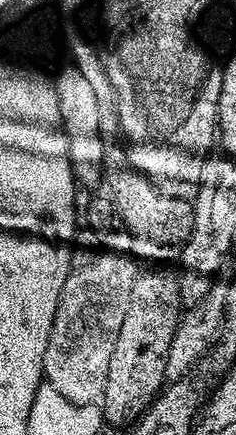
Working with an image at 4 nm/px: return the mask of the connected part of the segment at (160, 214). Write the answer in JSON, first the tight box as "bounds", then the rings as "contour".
{"bounds":[104,146,193,265],"contour":[[[106,146],[104,170],[107,172],[107,183],[109,179],[107,194],[113,201],[116,214],[119,216],[119,223],[125,226],[125,231],[129,234],[128,250],[138,260],[144,261],[146,259],[149,265],[164,264],[161,263],[164,259],[176,260],[185,248],[185,242],[191,237],[191,229],[193,228],[192,202],[189,199],[180,199],[174,195],[163,193],[147,176],[142,175],[140,171],[134,171],[123,158],[123,151],[120,146]]]}

